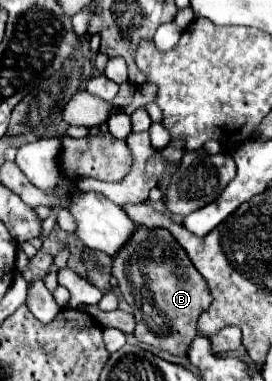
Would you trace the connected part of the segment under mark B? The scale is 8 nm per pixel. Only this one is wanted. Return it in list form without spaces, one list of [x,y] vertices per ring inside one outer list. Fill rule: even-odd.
[[[137,225],[131,239],[113,257],[111,275],[117,279],[119,291],[123,293],[125,301],[133,307],[133,315],[137,319],[135,337],[141,343],[169,351],[173,355],[185,355],[191,339],[197,335],[197,317],[211,305],[211,295],[205,279],[195,269],[185,249],[173,239],[173,235],[167,229],[147,229]]]

